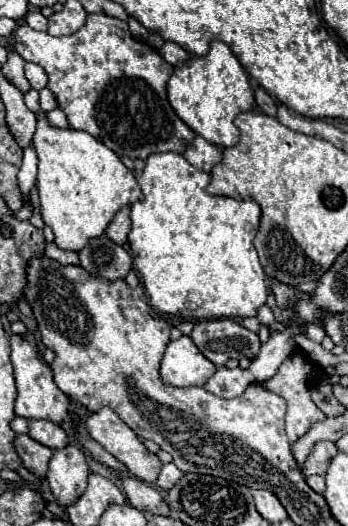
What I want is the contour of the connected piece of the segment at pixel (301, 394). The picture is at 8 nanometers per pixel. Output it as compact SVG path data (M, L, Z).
M296 352L288 356L282 362L278 374L264 384L268 390L280 394L288 402L286 434L290 442L296 442L296 438L302 436L308 430L308 426L326 418L326 414L310 400L308 376L312 368L316 366L312 366L310 360Z

